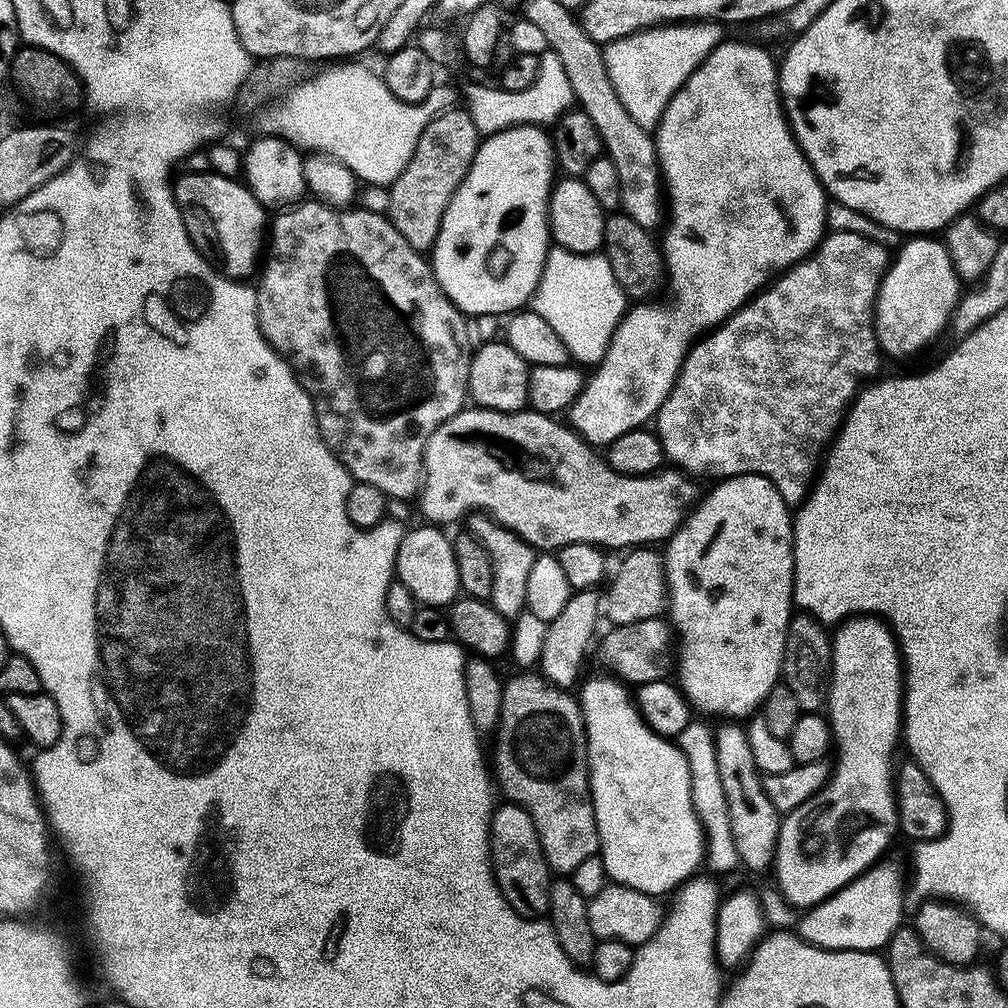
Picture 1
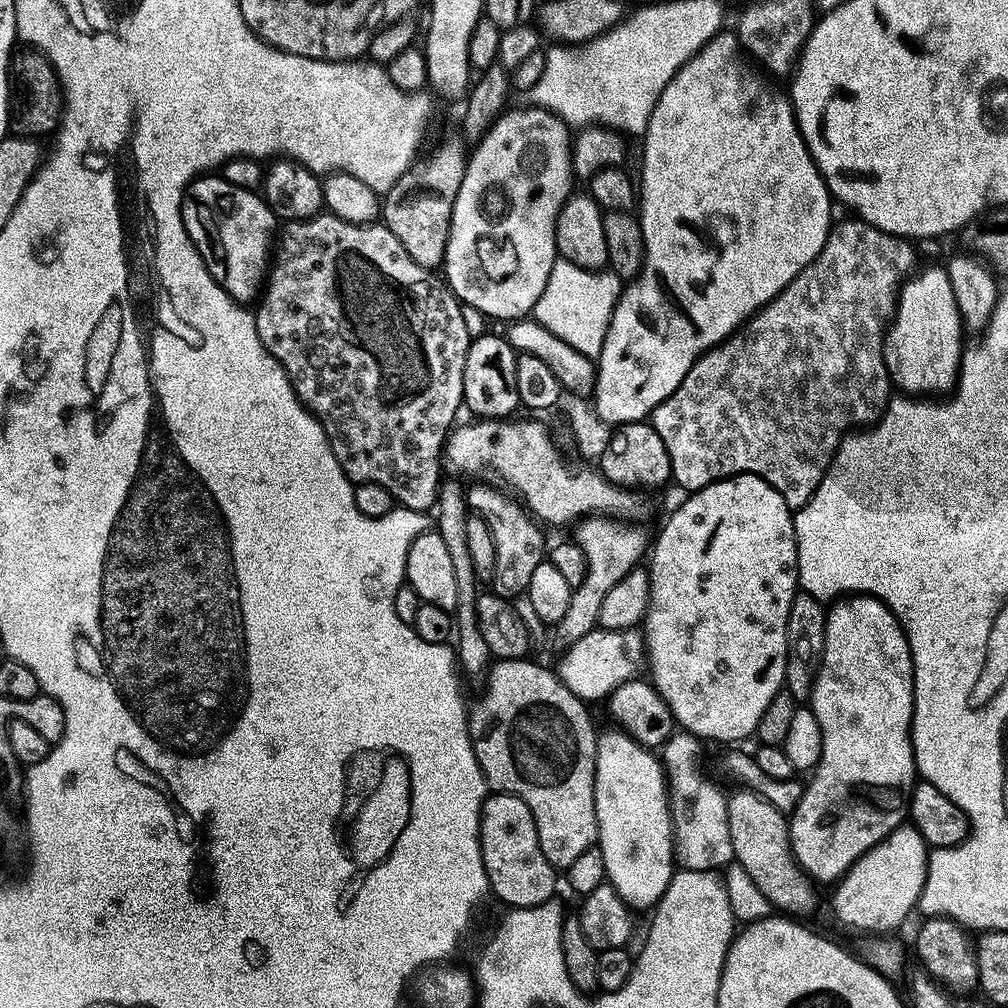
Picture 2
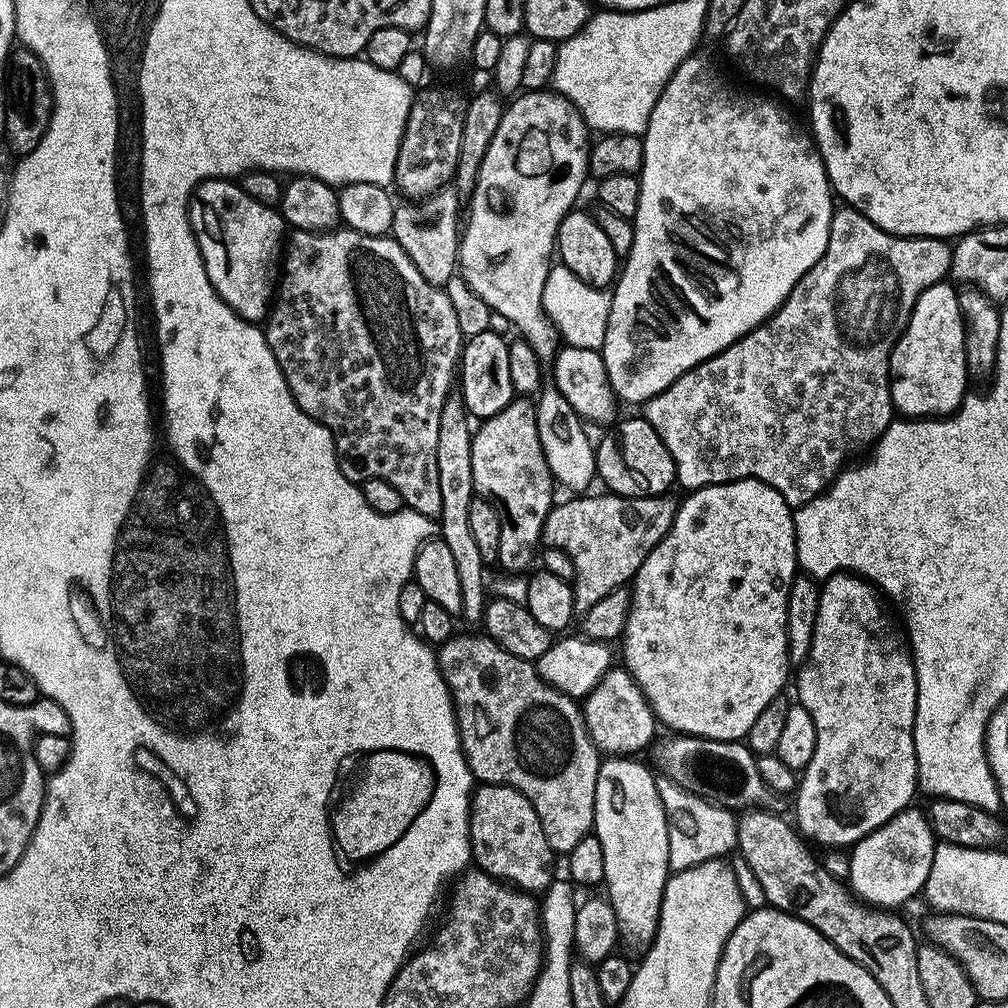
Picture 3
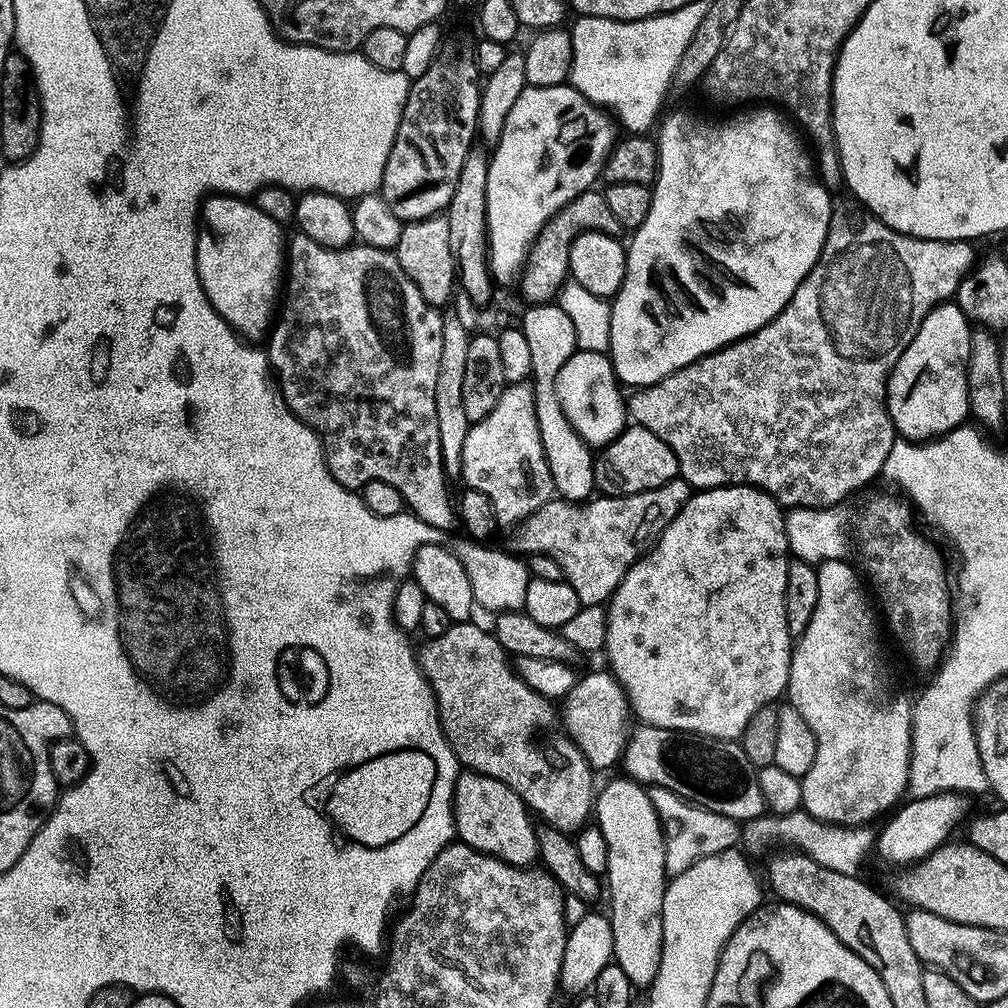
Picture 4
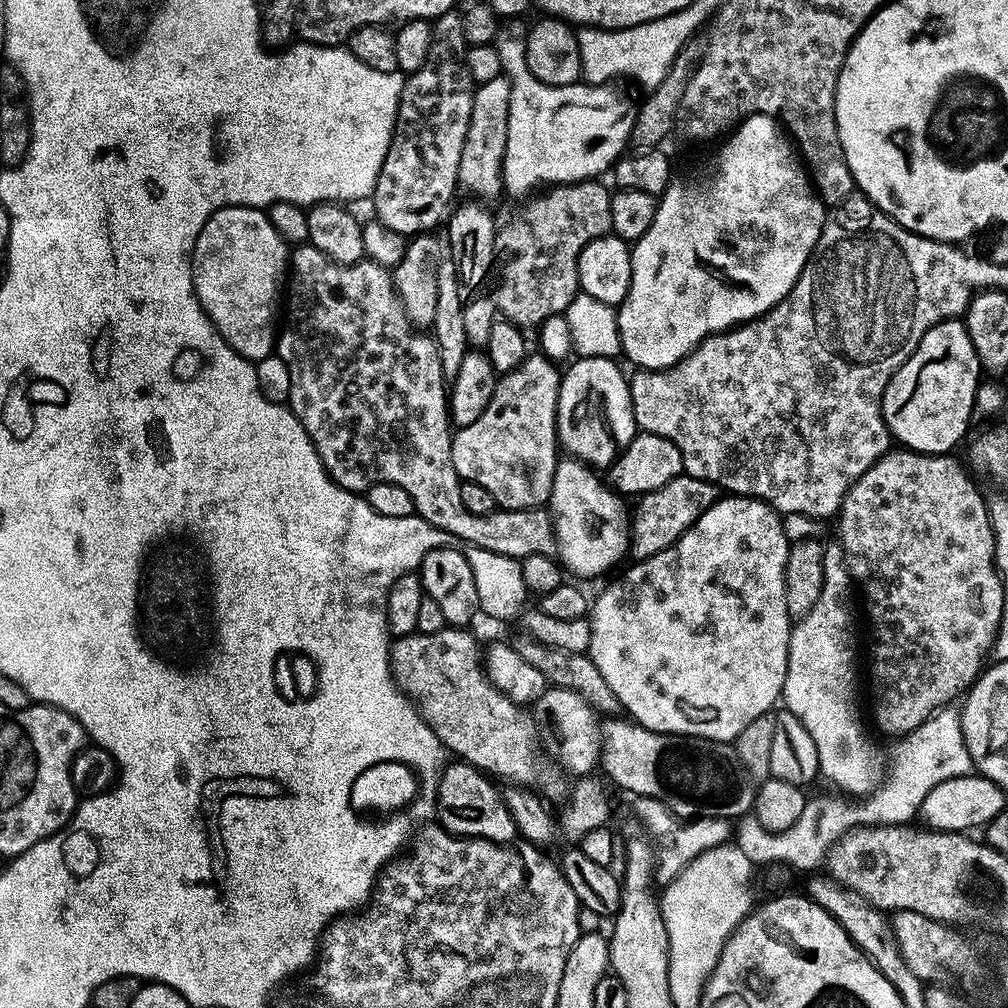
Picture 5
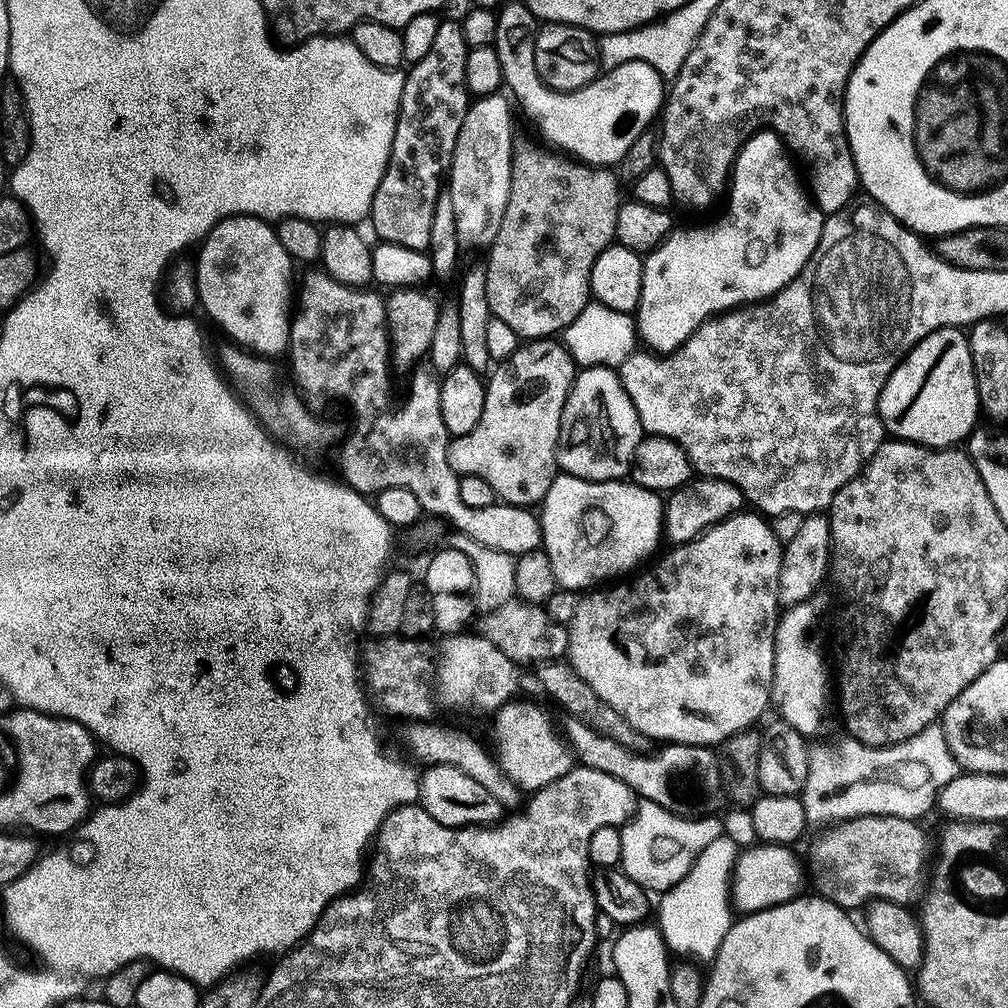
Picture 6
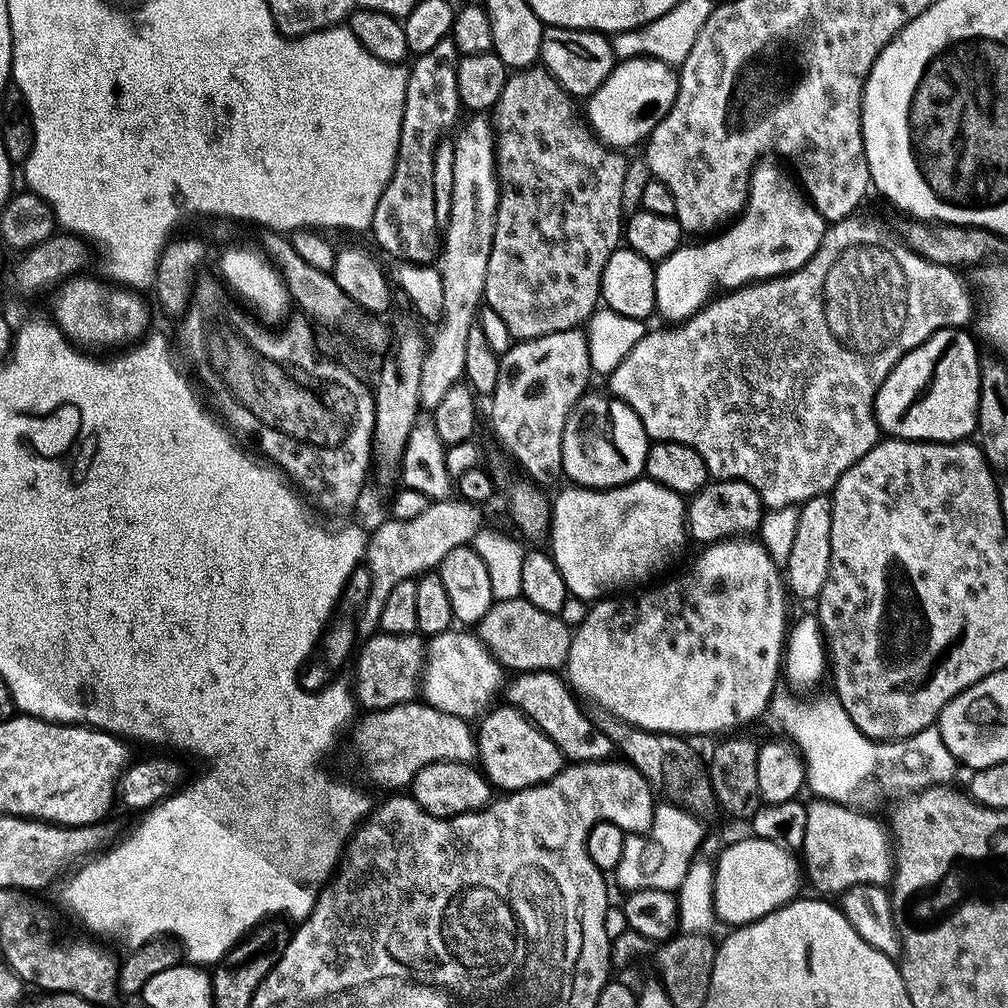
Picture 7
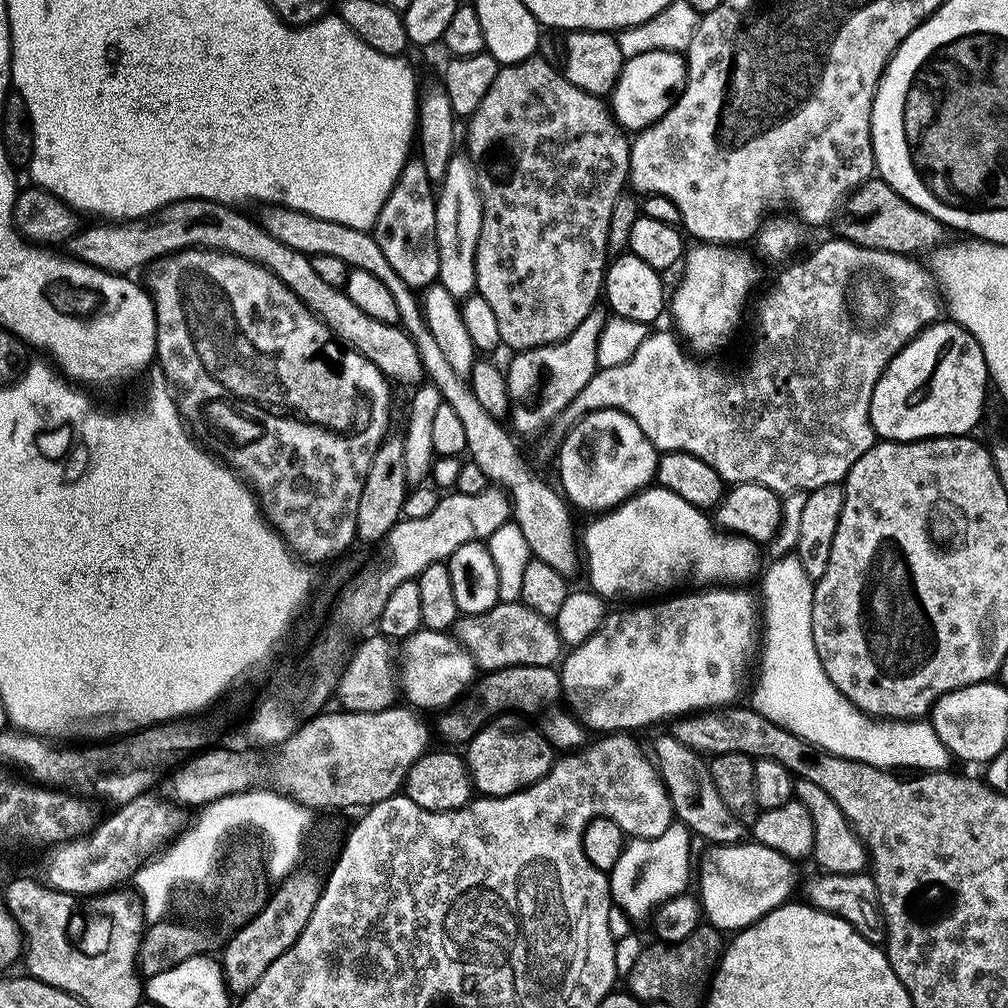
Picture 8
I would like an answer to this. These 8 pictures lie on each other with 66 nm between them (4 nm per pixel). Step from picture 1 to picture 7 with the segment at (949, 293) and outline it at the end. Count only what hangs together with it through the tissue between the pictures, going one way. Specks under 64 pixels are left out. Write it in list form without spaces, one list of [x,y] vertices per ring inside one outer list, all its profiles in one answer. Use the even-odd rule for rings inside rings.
[[[958,328],[936,332],[926,343],[918,346],[918,350],[898,362],[876,399],[876,421],[889,437],[933,444],[954,444],[967,441],[971,437],[968,435],[977,431],[982,353],[976,349],[977,337],[972,337],[970,333],[971,331]]]

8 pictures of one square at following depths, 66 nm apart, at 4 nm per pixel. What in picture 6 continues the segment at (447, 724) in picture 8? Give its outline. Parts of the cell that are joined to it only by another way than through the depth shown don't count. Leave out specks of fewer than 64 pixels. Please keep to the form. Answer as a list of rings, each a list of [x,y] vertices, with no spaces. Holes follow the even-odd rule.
[[[572,718],[568,722],[566,740],[579,760],[579,763],[585,768],[602,770],[602,774],[610,774],[612,778],[618,778],[619,781],[626,782],[641,801],[649,800],[666,810],[670,810],[675,816],[687,816],[689,818],[716,816],[717,814],[723,813],[729,807],[730,801],[724,784],[722,756],[715,747],[701,746],[699,744],[668,744],[667,746],[661,747],[664,748],[661,752],[649,751],[645,754],[643,751],[636,751],[622,746],[621,742],[616,742],[614,738],[600,732],[584,720]],[[699,776],[700,800],[695,800],[692,796],[684,796],[683,790],[676,784],[682,783],[683,780],[688,784],[692,784]]]

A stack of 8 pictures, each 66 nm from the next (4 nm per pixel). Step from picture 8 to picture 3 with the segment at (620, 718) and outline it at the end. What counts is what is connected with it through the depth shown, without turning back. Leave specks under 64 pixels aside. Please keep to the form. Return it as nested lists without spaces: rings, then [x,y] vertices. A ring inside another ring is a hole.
[[[739,480],[733,484],[719,484],[713,488],[701,488],[699,492],[693,492],[687,497],[689,500],[679,505],[676,521],[674,522],[668,536],[658,545],[650,554],[650,558],[646,558],[646,562],[642,566],[642,570],[630,588],[630,607],[628,609],[628,624],[624,627],[622,637],[622,645],[624,644],[624,661],[623,667],[635,678],[636,684],[642,690],[642,694],[648,699],[648,705],[652,707],[652,713],[656,715],[657,721],[661,725],[664,724],[676,734],[686,736],[701,736],[703,740],[735,740],[743,741],[751,734],[751,728],[754,726],[762,712],[771,705],[774,700],[784,692],[784,683],[788,680],[788,668],[790,669],[790,661],[788,659],[788,599],[790,598],[790,590],[792,582],[798,575],[798,565],[796,562],[796,518],[794,509],[788,505],[786,498],[782,498],[782,494],[778,494],[778,490],[774,490],[769,484],[763,484],[760,480]]]

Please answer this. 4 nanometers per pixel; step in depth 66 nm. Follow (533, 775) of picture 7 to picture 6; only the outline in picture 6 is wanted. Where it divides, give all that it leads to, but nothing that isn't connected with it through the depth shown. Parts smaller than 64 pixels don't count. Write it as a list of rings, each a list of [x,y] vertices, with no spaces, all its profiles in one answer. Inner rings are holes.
[[[513,702],[495,713],[496,750],[494,756],[506,775],[525,793],[535,794],[561,780],[577,767],[578,760],[565,737],[556,733],[552,720],[544,708],[536,704]]]

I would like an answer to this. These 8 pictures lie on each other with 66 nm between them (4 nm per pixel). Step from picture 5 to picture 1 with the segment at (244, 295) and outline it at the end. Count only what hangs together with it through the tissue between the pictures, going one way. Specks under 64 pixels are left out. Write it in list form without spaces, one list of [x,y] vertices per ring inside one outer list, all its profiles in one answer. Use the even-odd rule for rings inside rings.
[[[203,171],[197,176],[184,176],[181,180],[179,177],[175,181],[176,204],[180,209],[186,209],[187,223],[196,224],[195,235],[199,237],[199,247],[208,248],[209,254],[213,256],[211,259],[218,265],[219,271],[229,280],[247,281],[247,276],[257,275],[262,264],[266,233],[270,228],[269,213],[264,205],[258,202],[256,195],[239,179],[228,180],[211,171]]]

